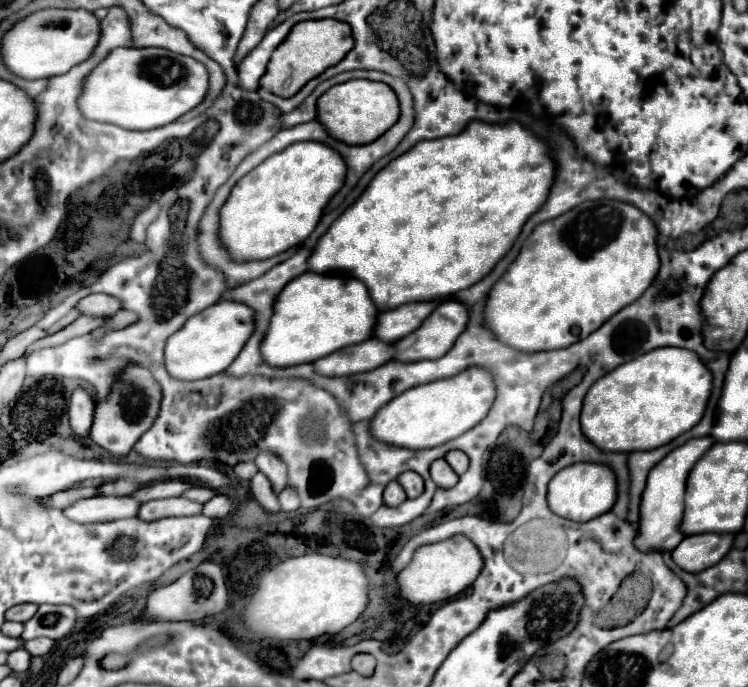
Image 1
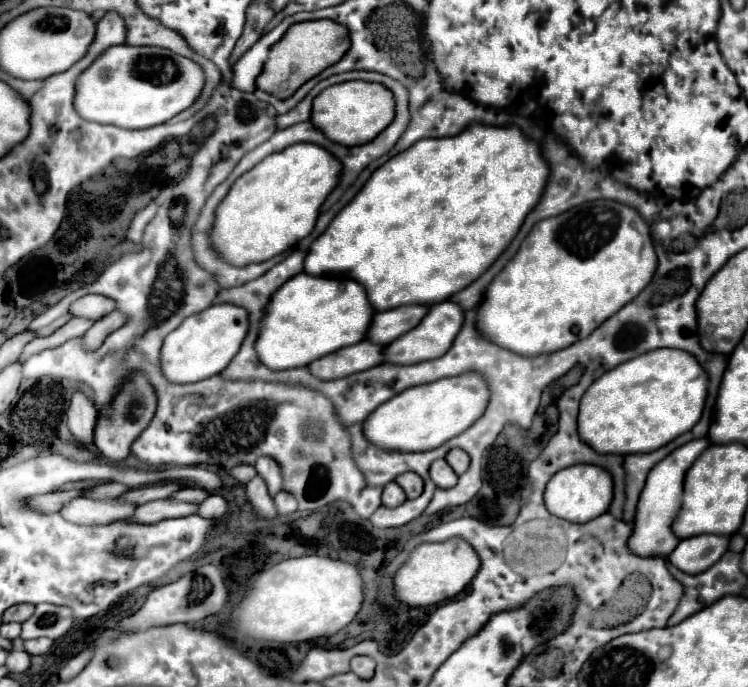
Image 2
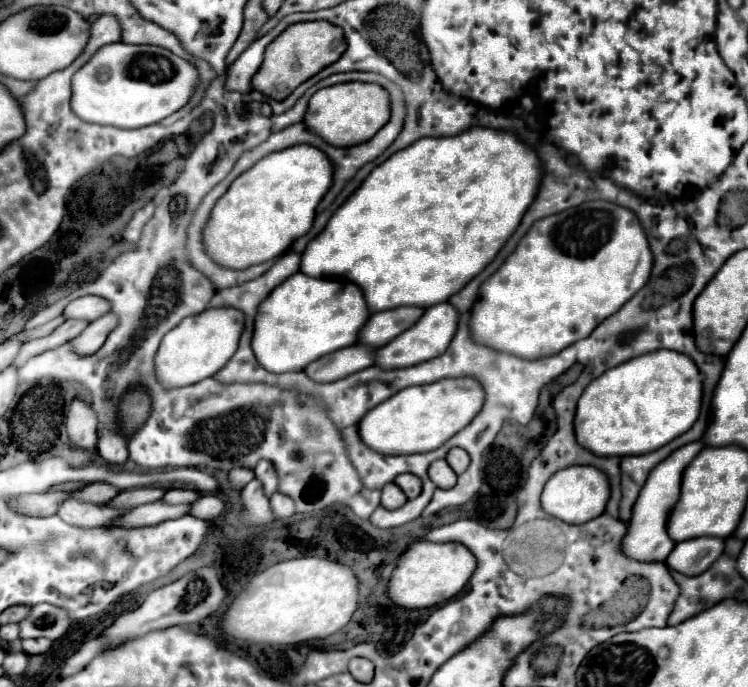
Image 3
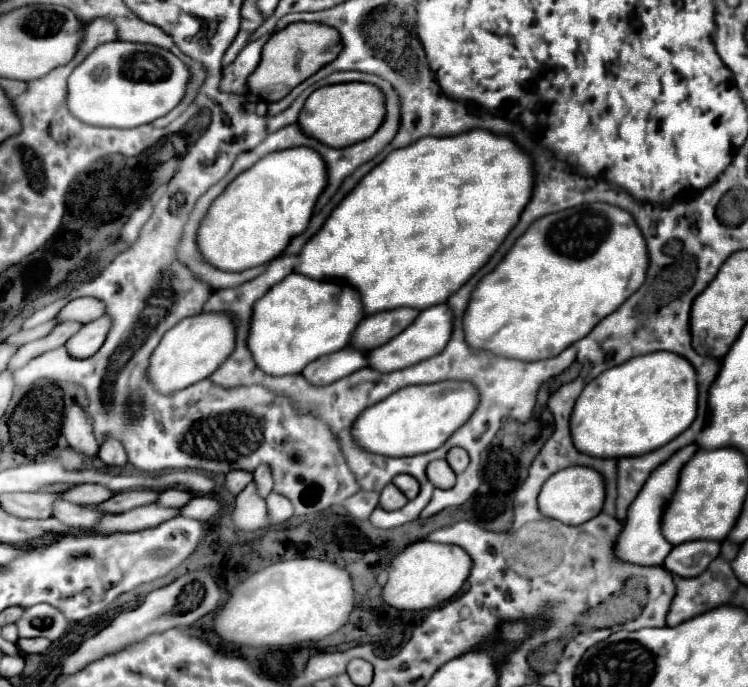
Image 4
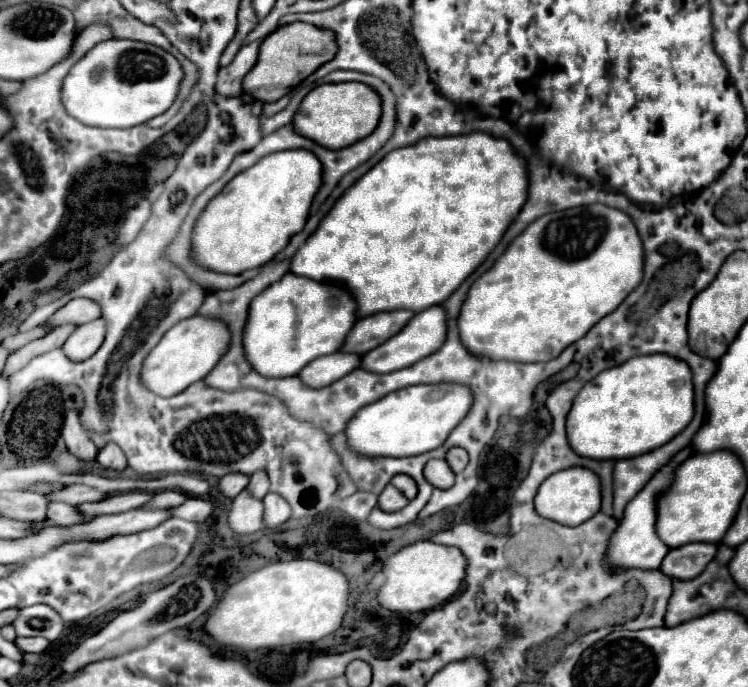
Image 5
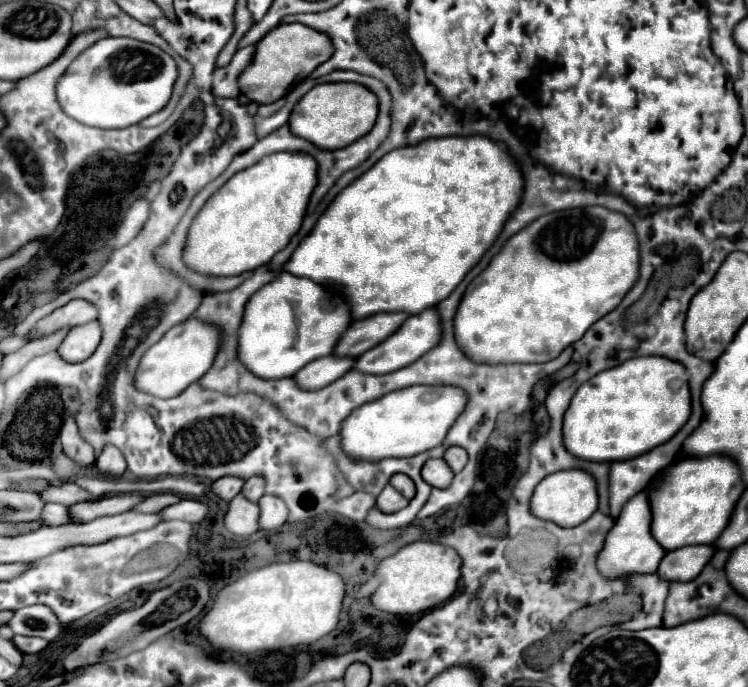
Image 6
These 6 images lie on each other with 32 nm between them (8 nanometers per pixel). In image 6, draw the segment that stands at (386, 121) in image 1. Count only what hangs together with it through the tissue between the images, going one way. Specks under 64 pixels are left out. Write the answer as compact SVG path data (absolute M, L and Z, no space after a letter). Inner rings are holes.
M354 82L318 84L294 108L290 116L290 130L324 150L344 148L366 136L376 124L378 98L366 86Z

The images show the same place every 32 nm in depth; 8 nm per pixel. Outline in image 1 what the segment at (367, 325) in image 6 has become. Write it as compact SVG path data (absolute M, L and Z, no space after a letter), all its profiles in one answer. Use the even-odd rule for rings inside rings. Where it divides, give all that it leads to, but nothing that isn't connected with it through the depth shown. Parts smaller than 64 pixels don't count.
M450 298L432 300L432 302L404 304L400 308L394 308L394 310L388 310L388 312L380 312L378 324L374 328L374 338L396 342L396 340L412 334L432 314L432 310L436 306L440 306L440 302L446 302L446 300L450 300Z

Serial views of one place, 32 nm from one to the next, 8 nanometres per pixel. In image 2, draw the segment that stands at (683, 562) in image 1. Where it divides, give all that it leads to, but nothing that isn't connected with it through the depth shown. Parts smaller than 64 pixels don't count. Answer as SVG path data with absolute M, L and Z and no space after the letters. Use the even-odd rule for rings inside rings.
M716 534L684 538L670 554L670 562L686 574L700 574L720 560L720 556L728 550L728 544L730 544L728 536L720 538Z

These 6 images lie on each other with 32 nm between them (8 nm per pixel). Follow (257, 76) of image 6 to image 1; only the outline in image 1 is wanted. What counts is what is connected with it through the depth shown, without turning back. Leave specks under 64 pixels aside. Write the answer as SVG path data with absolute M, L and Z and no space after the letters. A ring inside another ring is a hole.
M324 18L324 20L306 20L292 28L288 38L276 48L272 60L268 62L268 70L262 80L262 88L272 90L282 98L294 96L308 80L320 76L326 68L338 64L354 46L352 28L346 22Z

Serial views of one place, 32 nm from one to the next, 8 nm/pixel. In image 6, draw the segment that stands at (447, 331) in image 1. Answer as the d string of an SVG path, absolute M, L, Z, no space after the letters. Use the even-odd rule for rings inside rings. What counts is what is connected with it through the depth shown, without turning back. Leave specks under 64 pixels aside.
M428 308L420 314L414 314L410 316L398 332L394 332L392 336L388 336L382 344L378 344L376 348L364 352L362 356L356 358L356 364L354 364L354 370L360 370L360 372L372 372L372 374L388 374L388 372L394 372L394 370L400 370L412 362L416 362L420 356L424 356L426 352L430 352L432 348L438 346L442 338L442 318L440 318L440 312L438 308Z

